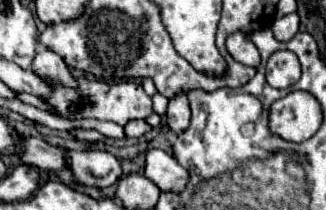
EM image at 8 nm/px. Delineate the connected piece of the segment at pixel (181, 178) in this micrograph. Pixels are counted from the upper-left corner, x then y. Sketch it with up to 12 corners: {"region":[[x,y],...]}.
{"region":[[162,149],[146,153],[144,175],[160,191],[184,189],[188,171]]}

